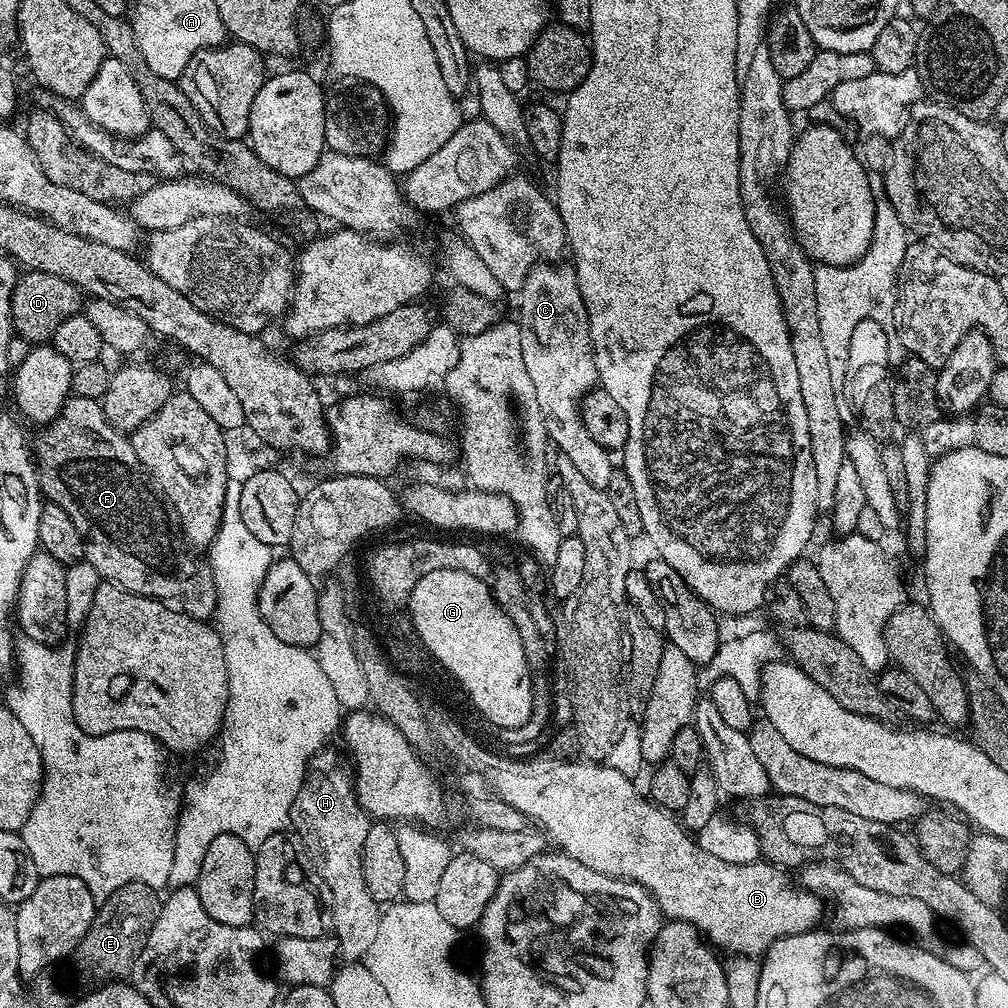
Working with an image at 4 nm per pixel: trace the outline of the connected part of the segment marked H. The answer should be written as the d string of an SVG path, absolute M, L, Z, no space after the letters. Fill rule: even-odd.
M329 750L321 751L312 757L310 767L307 769L304 784L298 790L298 796L292 803L291 827L295 835L299 836L303 851L306 853L319 883L328 887L328 896L332 899L330 904L330 928L334 933L341 953L348 958L360 958L368 951L374 942L374 934L378 934L378 922L381 909L370 898L370 890L366 890L366 878L362 878L362 845L366 842L366 830L370 817L360 807L354 787L354 776L340 765L340 760Z

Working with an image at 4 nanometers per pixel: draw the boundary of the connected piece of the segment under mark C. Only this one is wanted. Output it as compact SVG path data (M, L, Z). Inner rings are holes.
M541 262L532 267L528 271L528 277L523 286L521 286L518 293L518 299L520 299L520 317L518 317L518 323L520 326L520 333L522 334L522 358L526 361L526 370L530 374L530 382L535 390L535 400L539 406L540 414L542 416L543 424L545 426L547 439L554 445L556 444L558 451L563 457L572 462L572 465L581 472L594 487L607 489L610 474L614 471L614 464L610 460L611 453L590 436L590 432L586 430L584 420L580 416L580 403L584 397L593 391L598 384L600 375L598 374L598 366L596 365L596 355L592 349L592 339L590 338L590 322L588 321L588 315L586 314L586 306L582 302L582 290L578 290L578 278L576 277L576 270L568 262Z

